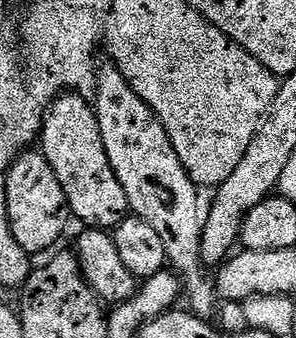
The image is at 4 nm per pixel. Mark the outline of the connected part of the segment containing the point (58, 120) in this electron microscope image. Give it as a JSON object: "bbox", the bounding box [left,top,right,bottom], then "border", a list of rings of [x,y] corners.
{"bbox":[39,111,130,230],"border":[[[96,111],[46,112],[45,123],[41,125],[39,151],[47,158],[51,170],[55,170],[55,178],[59,178],[59,186],[63,186],[68,211],[72,215],[74,212],[82,220],[82,225],[112,230],[130,215],[127,194],[123,194],[123,186],[119,186],[119,178],[115,178],[115,170],[111,170],[107,150],[103,150],[103,134],[99,134]]]}

